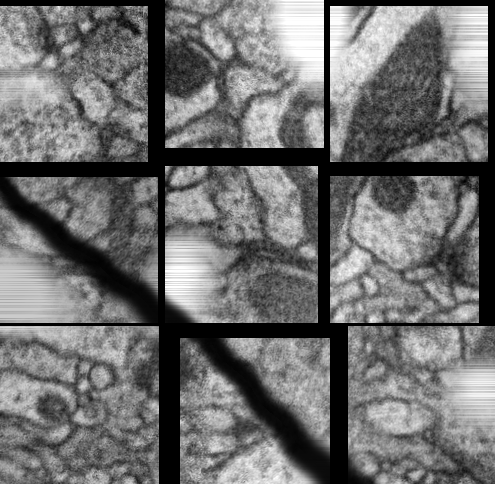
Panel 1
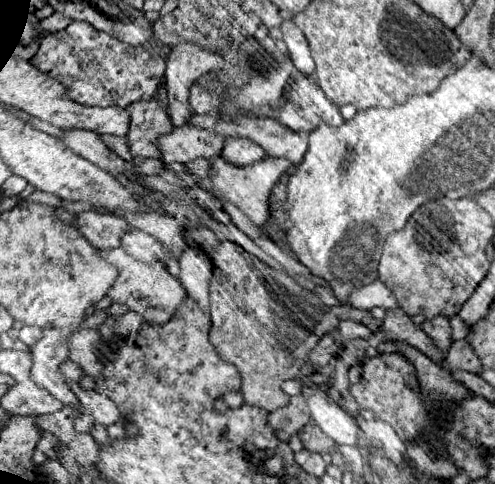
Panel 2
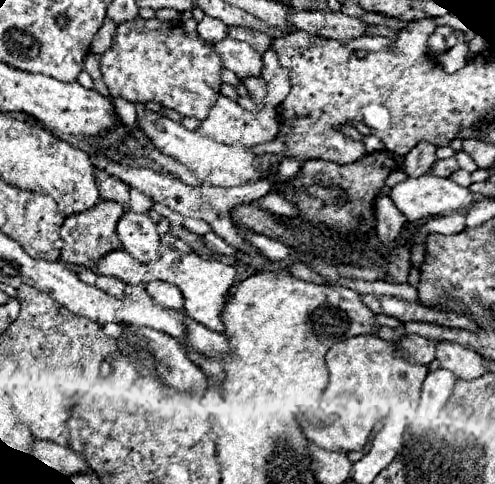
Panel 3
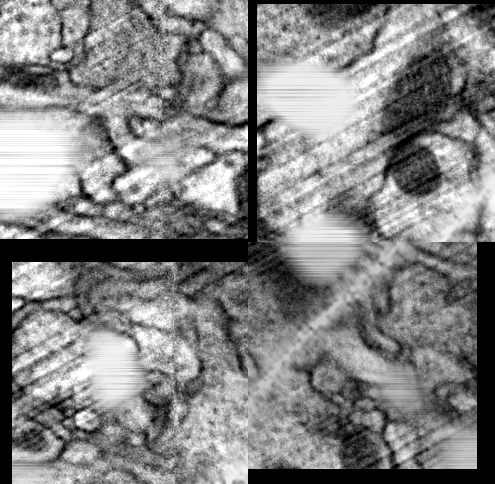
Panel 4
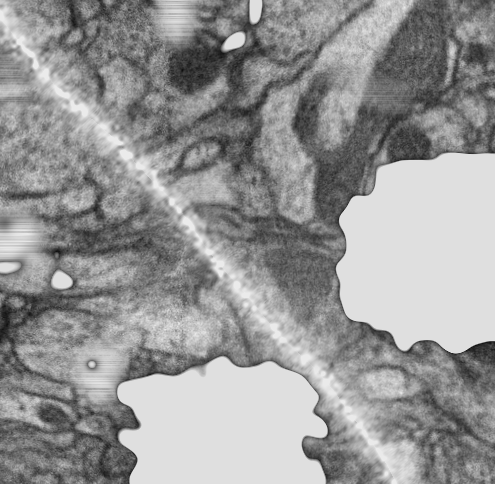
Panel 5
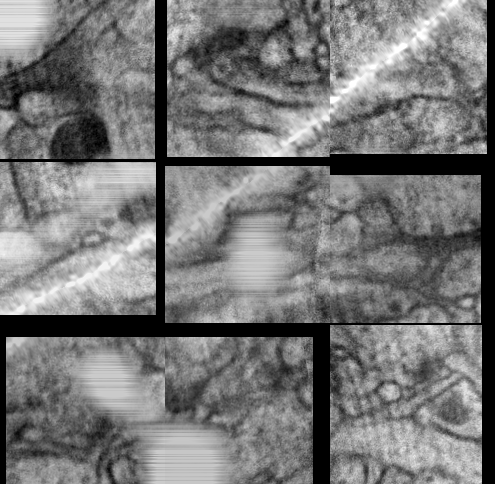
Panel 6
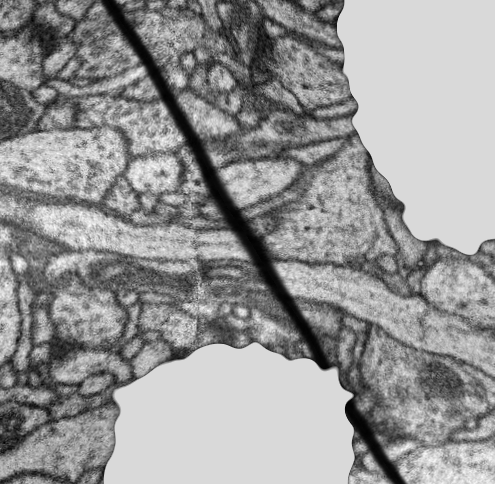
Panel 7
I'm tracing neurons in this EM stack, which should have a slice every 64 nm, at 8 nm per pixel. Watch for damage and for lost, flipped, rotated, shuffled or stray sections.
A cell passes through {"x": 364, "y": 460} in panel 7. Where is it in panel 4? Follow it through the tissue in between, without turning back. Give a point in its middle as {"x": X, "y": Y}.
{"x": 375, "y": 420}

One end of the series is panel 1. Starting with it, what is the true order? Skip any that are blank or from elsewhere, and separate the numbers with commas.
1, 5, 2, 4, 3, 6, 7

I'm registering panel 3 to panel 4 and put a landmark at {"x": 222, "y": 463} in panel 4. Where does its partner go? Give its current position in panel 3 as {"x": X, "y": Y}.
{"x": 343, "y": 71}

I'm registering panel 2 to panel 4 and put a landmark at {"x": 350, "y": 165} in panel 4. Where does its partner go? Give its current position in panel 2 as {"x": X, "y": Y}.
{"x": 377, "y": 203}

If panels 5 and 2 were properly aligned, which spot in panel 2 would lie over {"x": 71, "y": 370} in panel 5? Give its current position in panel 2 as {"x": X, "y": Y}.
{"x": 24, "y": 298}

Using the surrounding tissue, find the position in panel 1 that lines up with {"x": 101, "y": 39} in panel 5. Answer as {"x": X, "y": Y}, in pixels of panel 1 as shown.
{"x": 76, "y": 64}

